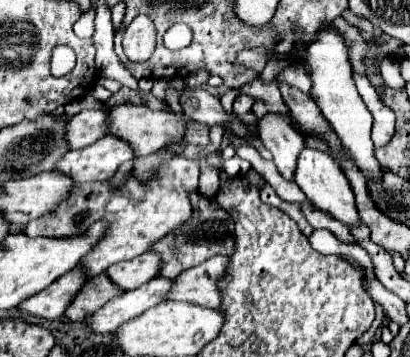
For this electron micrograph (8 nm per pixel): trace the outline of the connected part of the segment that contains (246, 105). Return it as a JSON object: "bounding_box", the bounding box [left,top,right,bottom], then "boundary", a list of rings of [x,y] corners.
{"bounding_box":[233,94,255,116],"boundary":[[[241,94],[238,96],[233,104],[233,114],[236,116],[242,116],[251,110],[255,100],[252,96]]]}

